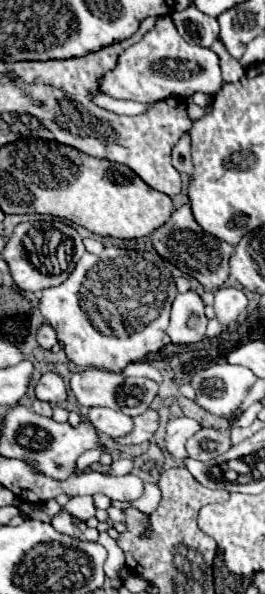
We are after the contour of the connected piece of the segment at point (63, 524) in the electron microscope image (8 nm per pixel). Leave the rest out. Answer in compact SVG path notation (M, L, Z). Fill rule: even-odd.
M64 507L60 509L60 513L58 513L58 515L54 515L54 517L52 517L52 525L54 525L54 529L56 529L56 531L66 533L66 535L74 535L74 529L76 529L76 525L72 523L70 513L68 513Z

